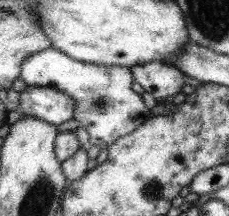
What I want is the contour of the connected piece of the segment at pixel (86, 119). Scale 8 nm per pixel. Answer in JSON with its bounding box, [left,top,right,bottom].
[20,48,150,148]

